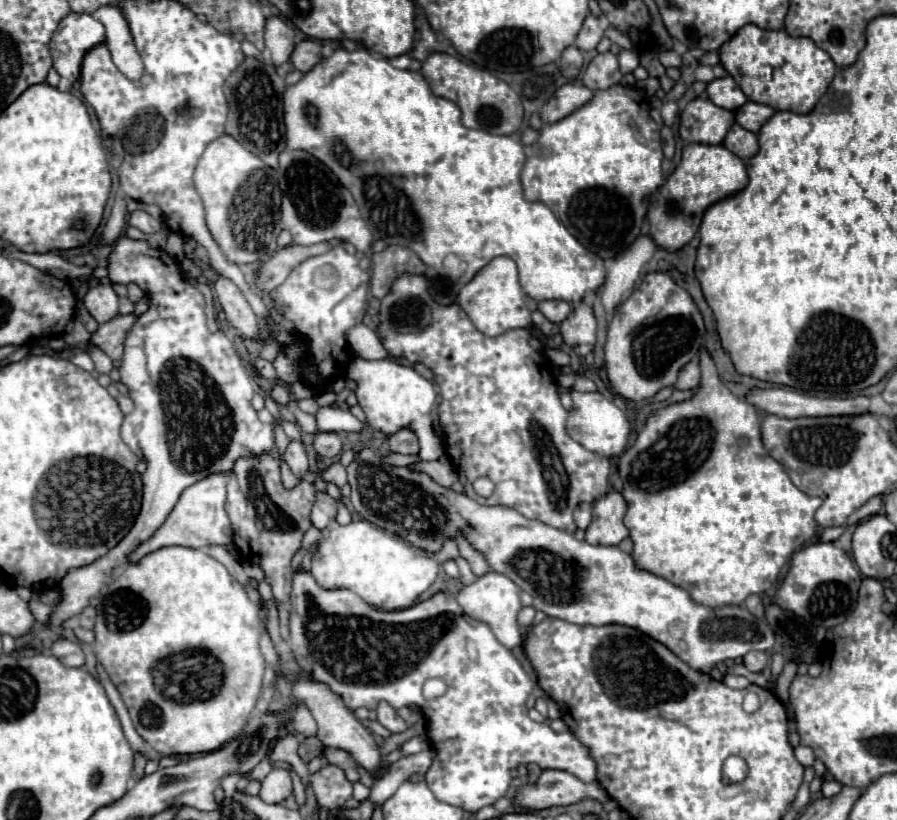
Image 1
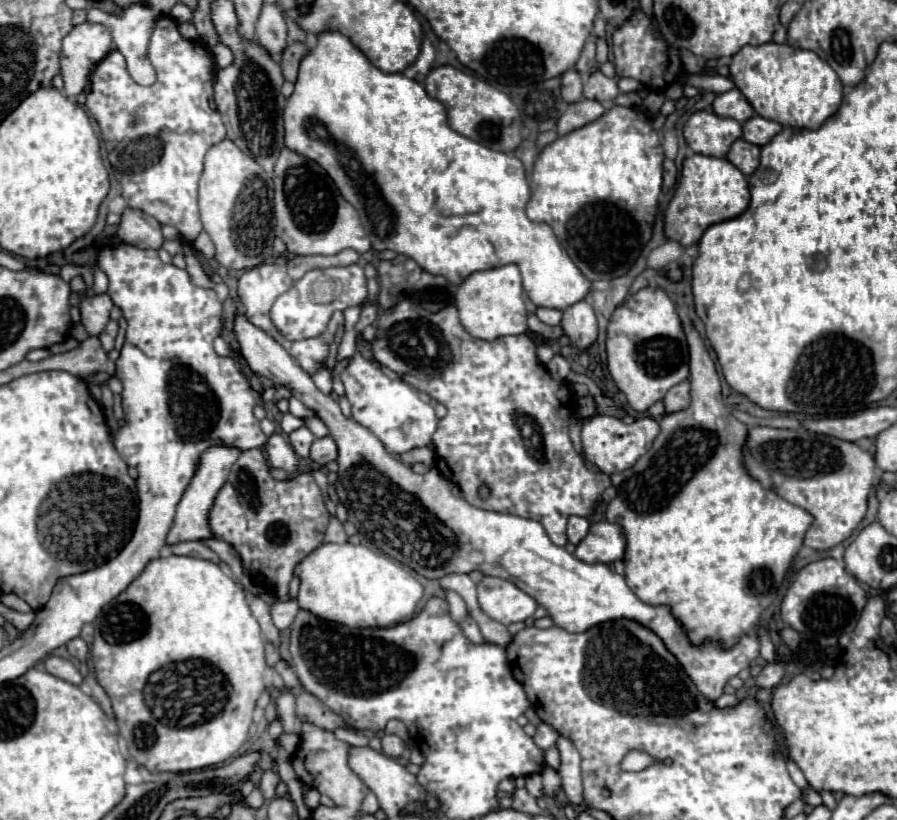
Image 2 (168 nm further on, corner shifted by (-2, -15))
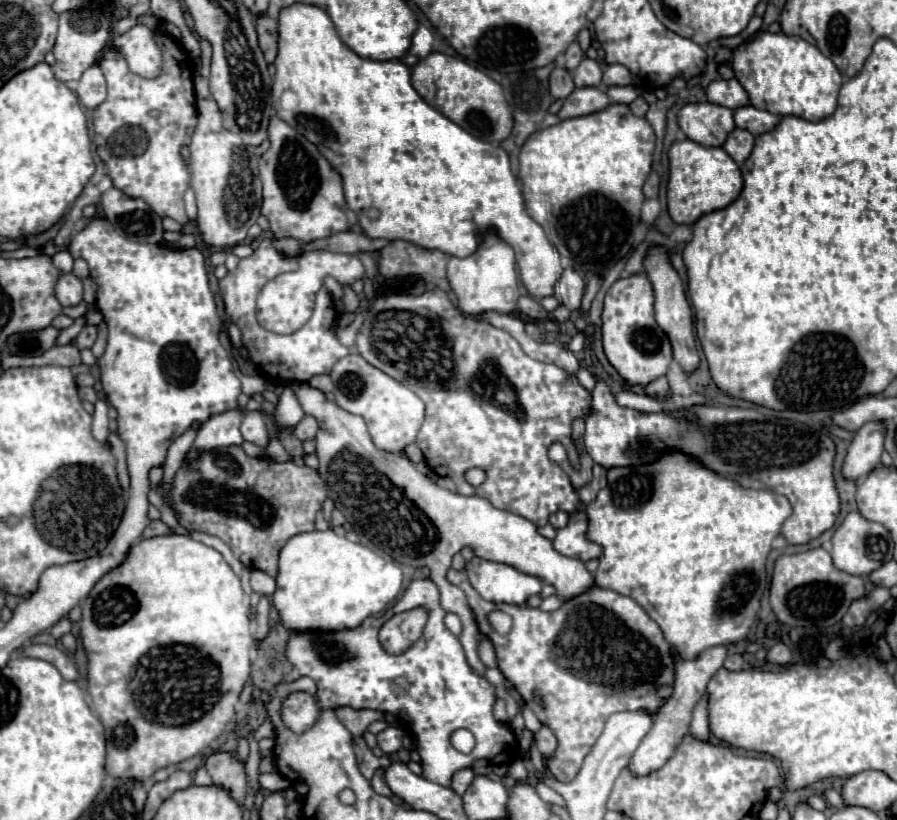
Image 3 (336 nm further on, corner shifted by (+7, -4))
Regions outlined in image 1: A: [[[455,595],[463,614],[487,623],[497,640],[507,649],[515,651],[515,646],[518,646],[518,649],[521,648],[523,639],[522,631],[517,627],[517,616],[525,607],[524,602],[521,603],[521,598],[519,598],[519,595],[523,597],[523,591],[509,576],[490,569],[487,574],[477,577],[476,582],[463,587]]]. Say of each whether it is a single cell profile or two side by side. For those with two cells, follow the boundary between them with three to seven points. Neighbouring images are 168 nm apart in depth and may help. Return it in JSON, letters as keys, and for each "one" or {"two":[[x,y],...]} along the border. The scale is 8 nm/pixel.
{"A":"one"}

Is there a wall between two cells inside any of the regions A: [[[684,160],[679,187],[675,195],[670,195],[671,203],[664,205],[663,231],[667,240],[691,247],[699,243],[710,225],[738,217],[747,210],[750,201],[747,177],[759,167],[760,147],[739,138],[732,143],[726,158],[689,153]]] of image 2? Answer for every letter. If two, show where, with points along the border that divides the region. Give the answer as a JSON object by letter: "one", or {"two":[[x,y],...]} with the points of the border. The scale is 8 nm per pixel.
{"A":{"two":[[725,158],[736,166],[747,176]]}}

